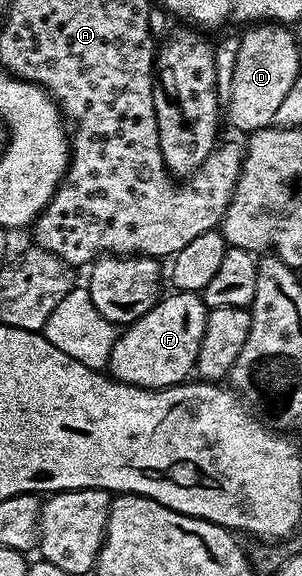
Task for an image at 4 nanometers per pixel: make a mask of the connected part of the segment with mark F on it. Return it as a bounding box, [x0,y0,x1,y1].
[107,291,210,388]

